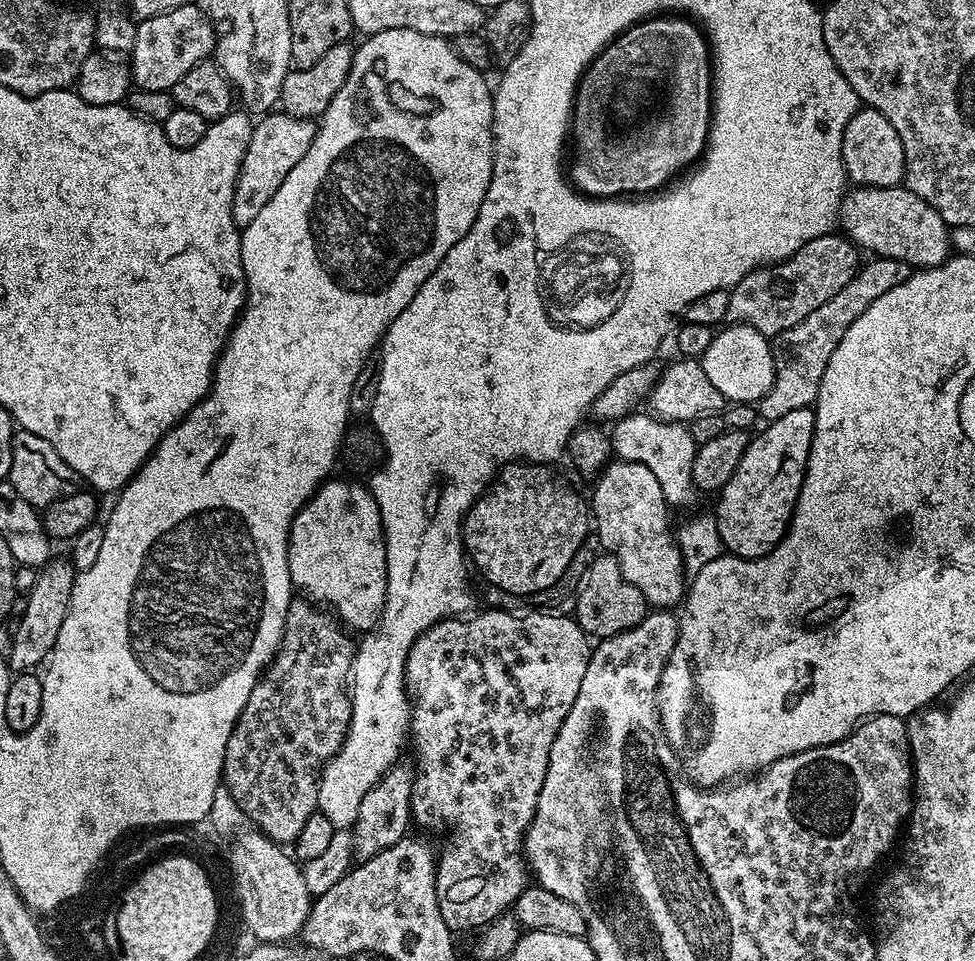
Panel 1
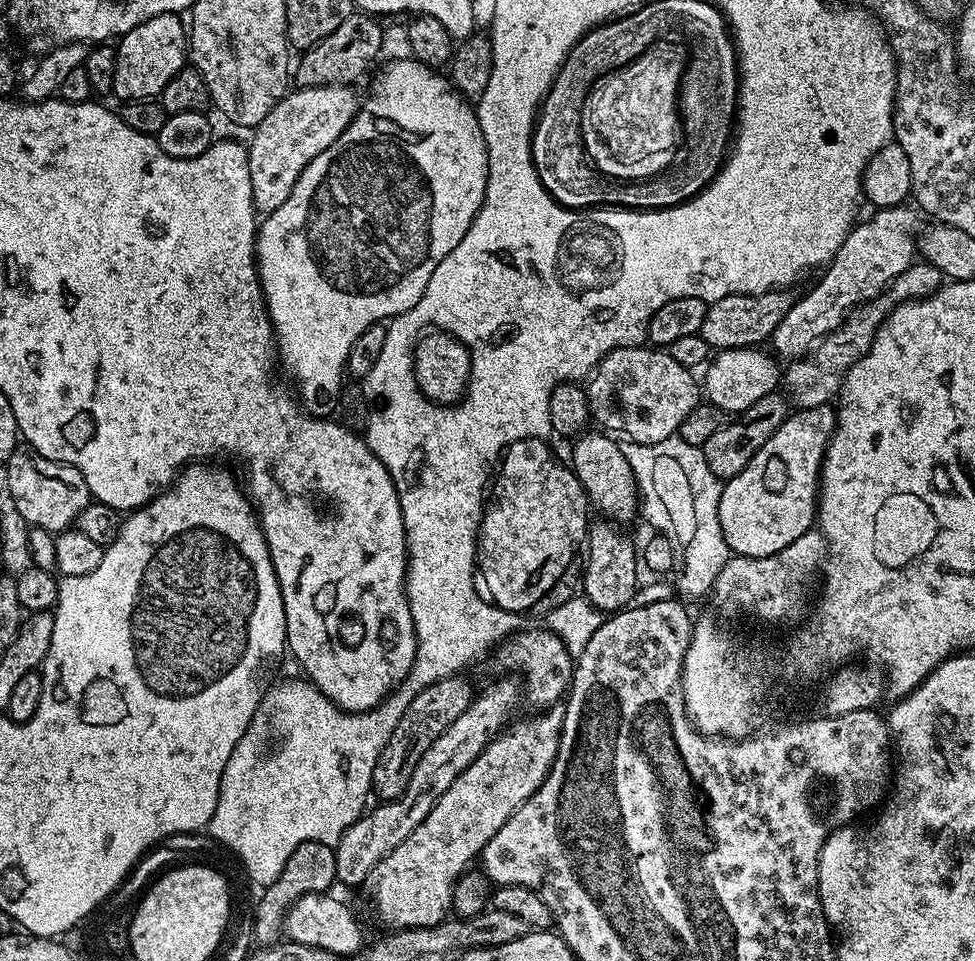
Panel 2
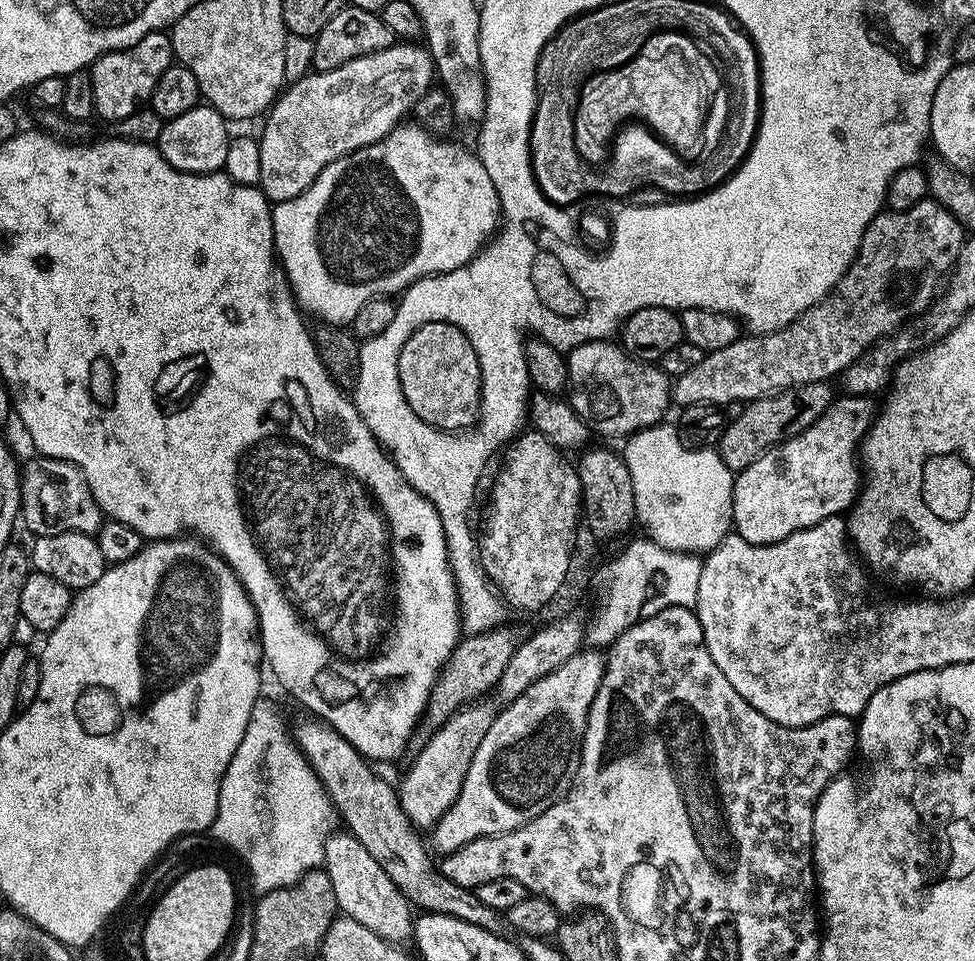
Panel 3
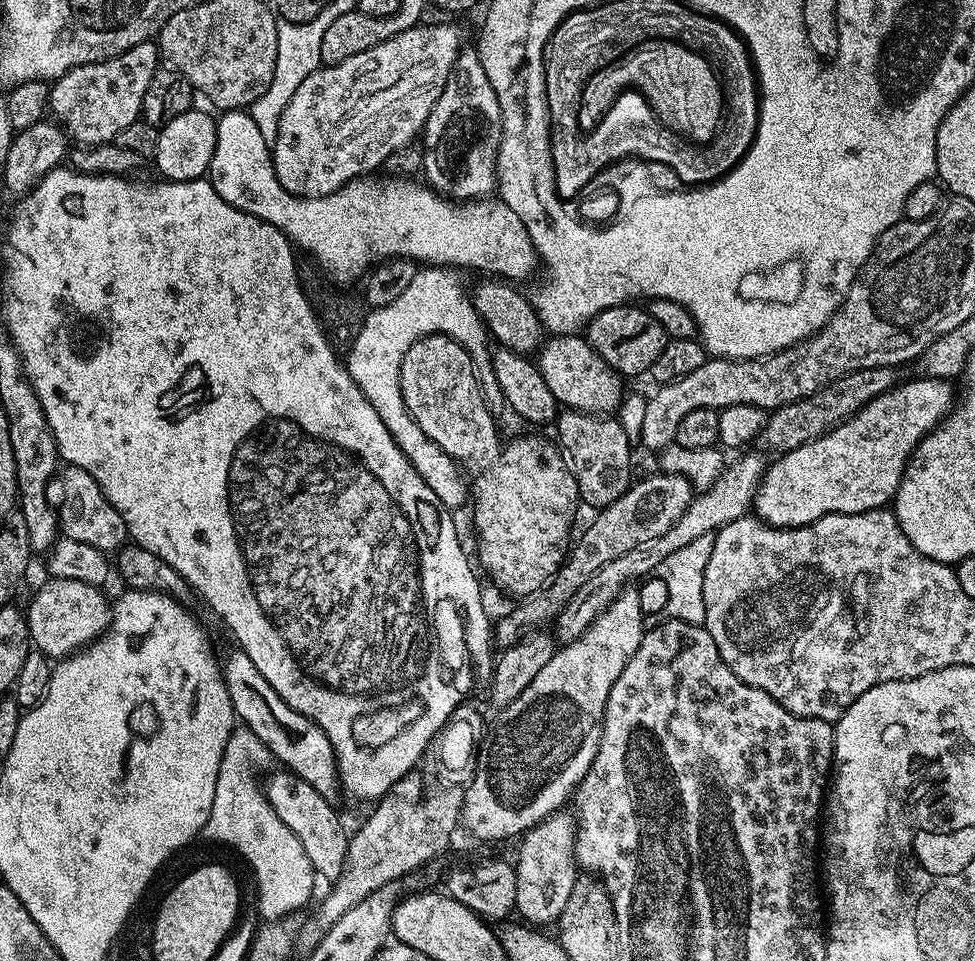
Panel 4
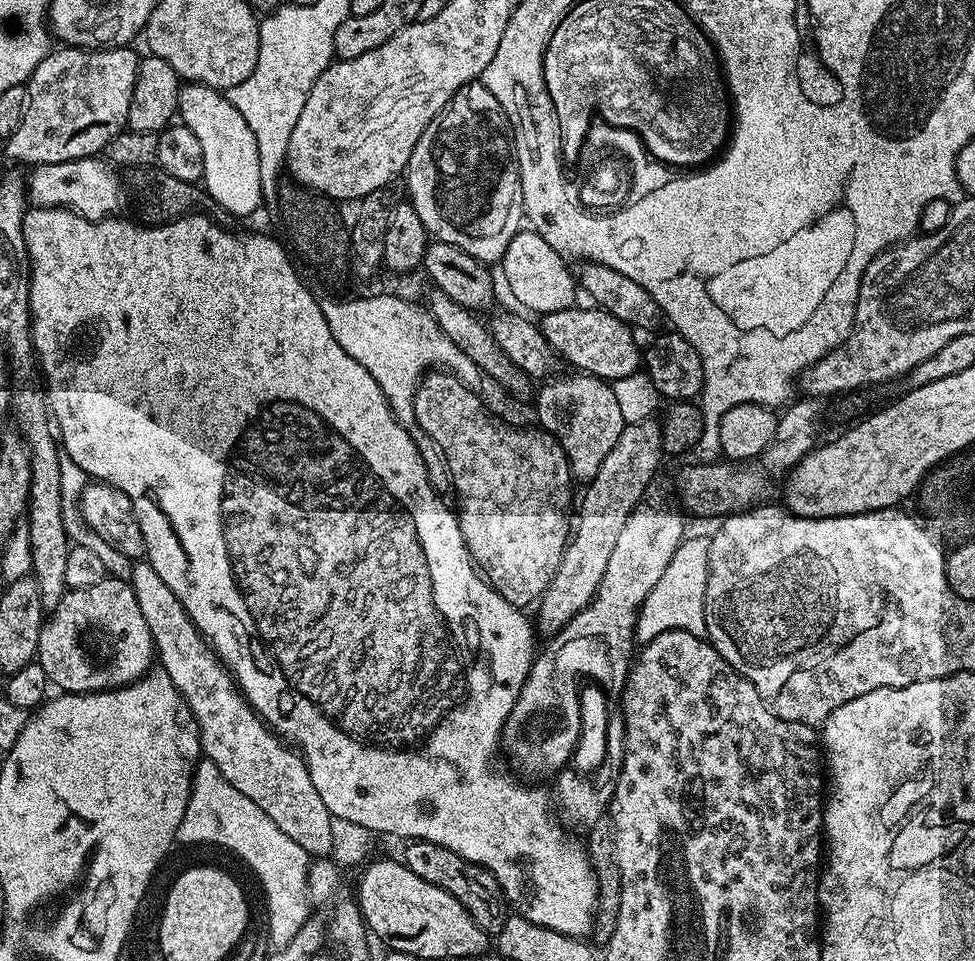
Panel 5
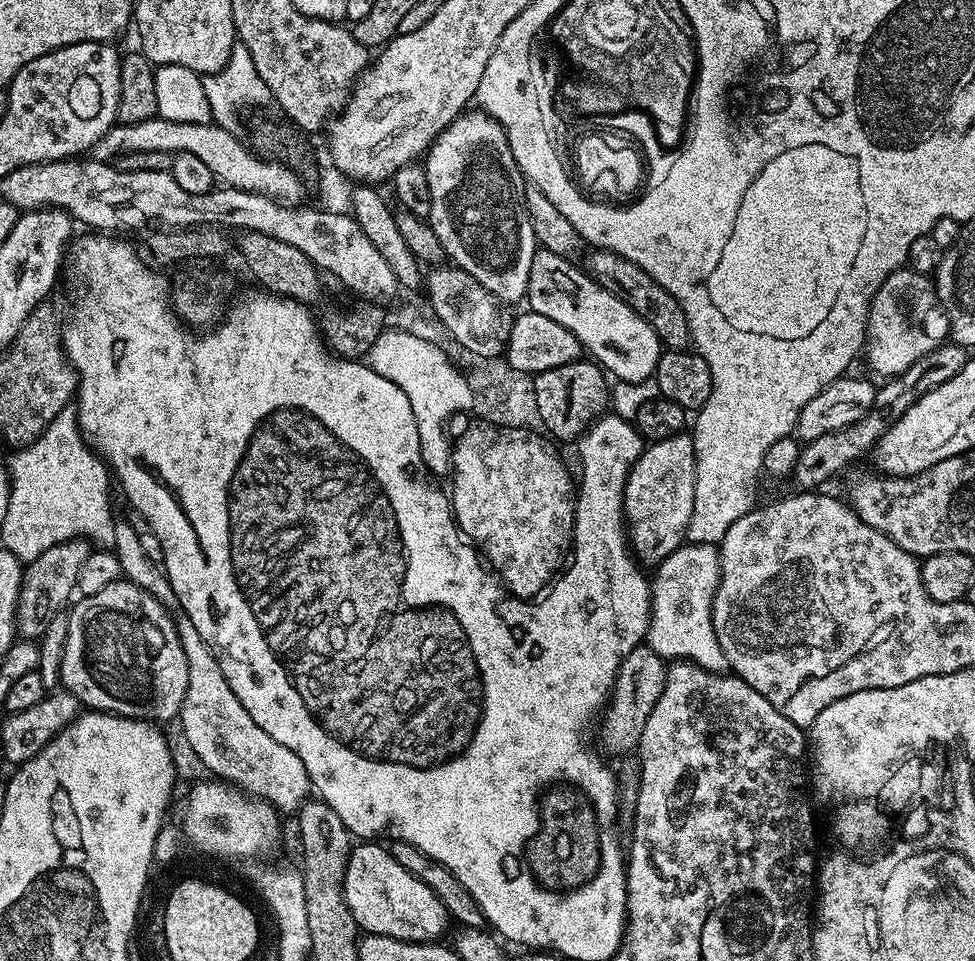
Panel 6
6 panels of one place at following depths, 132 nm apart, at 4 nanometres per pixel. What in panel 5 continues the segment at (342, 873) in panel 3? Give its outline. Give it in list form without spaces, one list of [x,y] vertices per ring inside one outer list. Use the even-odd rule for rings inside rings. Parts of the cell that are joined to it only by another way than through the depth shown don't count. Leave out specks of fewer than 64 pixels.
[[[147,562],[133,563],[130,583],[138,598],[138,606],[142,609],[142,618],[146,618],[146,626],[150,626],[152,643],[158,653],[159,667],[168,675],[170,682],[174,682],[174,686],[194,714],[200,731],[203,755],[210,762],[214,762],[214,766],[218,766],[218,770],[224,775],[226,782],[234,786],[234,790],[246,794],[246,798],[250,798],[250,802],[254,802],[258,810],[266,813],[270,822],[274,822],[274,826],[278,826],[278,830],[282,830],[286,838],[294,838],[294,842],[298,842],[298,846],[302,846],[302,850],[306,850],[309,857],[320,858],[329,855],[332,846],[330,824],[333,816],[319,797],[318,790],[314,790],[314,782],[310,782],[308,765],[287,743],[281,742],[281,739],[256,715],[256,709],[237,690],[233,677],[208,641],[200,635],[196,623],[190,618],[190,614],[186,614],[174,590],[170,590],[170,586],[166,586],[166,582],[158,578],[154,566]]]

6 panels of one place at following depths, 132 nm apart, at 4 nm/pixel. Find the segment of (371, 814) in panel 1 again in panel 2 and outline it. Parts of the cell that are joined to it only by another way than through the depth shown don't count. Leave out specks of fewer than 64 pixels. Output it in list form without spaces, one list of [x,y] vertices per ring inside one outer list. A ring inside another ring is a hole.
[[[463,675],[447,676],[430,686],[426,686],[416,694],[416,697],[406,706],[406,714],[398,718],[398,726],[394,726],[394,734],[390,734],[390,742],[378,754],[378,762],[372,775],[372,792],[380,795],[384,802],[398,800],[406,790],[418,762],[422,762],[422,754],[430,750],[434,741],[445,732],[469,706],[474,699],[472,684],[463,680]]]

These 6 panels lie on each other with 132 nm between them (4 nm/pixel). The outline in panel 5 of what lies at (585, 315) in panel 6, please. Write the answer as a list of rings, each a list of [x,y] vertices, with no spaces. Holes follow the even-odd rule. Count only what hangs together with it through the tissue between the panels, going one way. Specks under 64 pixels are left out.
[[[521,230],[510,242],[502,261],[504,280],[512,287],[512,296],[529,313],[543,314],[573,307],[577,303],[578,280],[568,269],[569,261],[546,242],[543,234],[535,230]]]

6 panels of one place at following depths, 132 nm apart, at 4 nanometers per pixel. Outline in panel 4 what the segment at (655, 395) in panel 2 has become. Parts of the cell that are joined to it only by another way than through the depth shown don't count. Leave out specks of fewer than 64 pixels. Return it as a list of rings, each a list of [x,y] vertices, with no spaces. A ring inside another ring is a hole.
[[[549,335],[538,349],[538,367],[550,394],[554,394],[557,405],[574,412],[589,412],[591,416],[606,416],[615,413],[624,396],[624,384],[620,373],[605,362],[592,349],[583,335]]]

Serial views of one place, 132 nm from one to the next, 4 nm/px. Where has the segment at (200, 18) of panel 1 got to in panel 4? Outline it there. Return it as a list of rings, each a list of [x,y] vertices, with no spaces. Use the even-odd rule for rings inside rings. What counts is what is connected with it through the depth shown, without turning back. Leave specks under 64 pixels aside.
[[[143,40],[138,46],[112,56],[108,60],[78,66],[65,76],[58,77],[51,85],[48,94],[48,107],[51,115],[59,121],[64,131],[77,145],[111,144],[119,132],[126,130],[126,126],[130,126],[130,122],[141,119],[140,107],[142,98],[146,98],[146,86],[150,86],[150,78],[154,78],[161,64],[159,47],[152,40]]]

